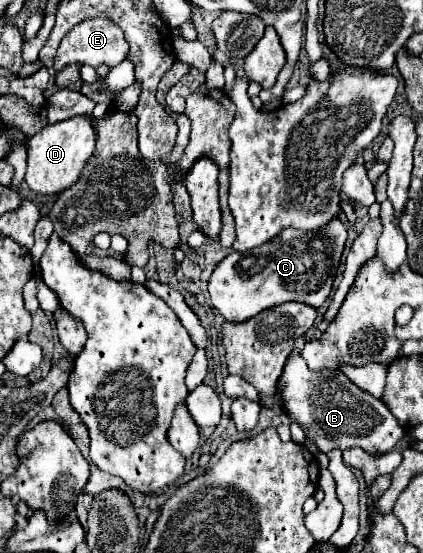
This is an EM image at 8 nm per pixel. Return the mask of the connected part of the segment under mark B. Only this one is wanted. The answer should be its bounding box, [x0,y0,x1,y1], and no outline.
[278,356,404,454]

